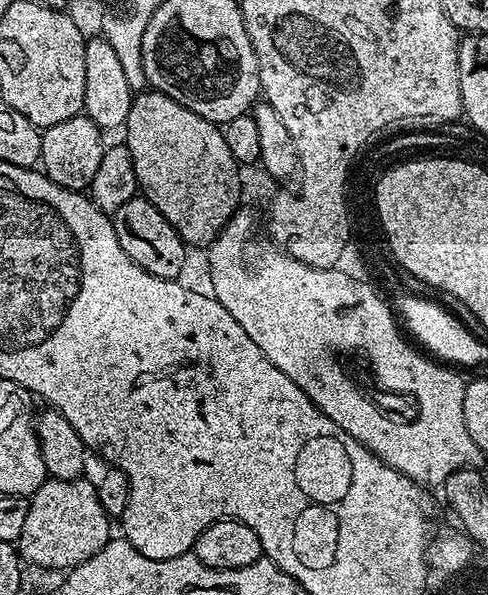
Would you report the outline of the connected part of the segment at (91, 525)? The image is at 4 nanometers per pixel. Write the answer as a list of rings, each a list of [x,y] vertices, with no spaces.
[[[86,477],[72,481],[47,478],[40,489],[29,496],[28,517],[16,544],[19,556],[27,564],[30,562],[34,567],[66,573],[88,561],[88,557],[100,553],[100,549],[110,542],[112,520],[104,513],[104,505],[100,505],[97,486],[88,480]]]

